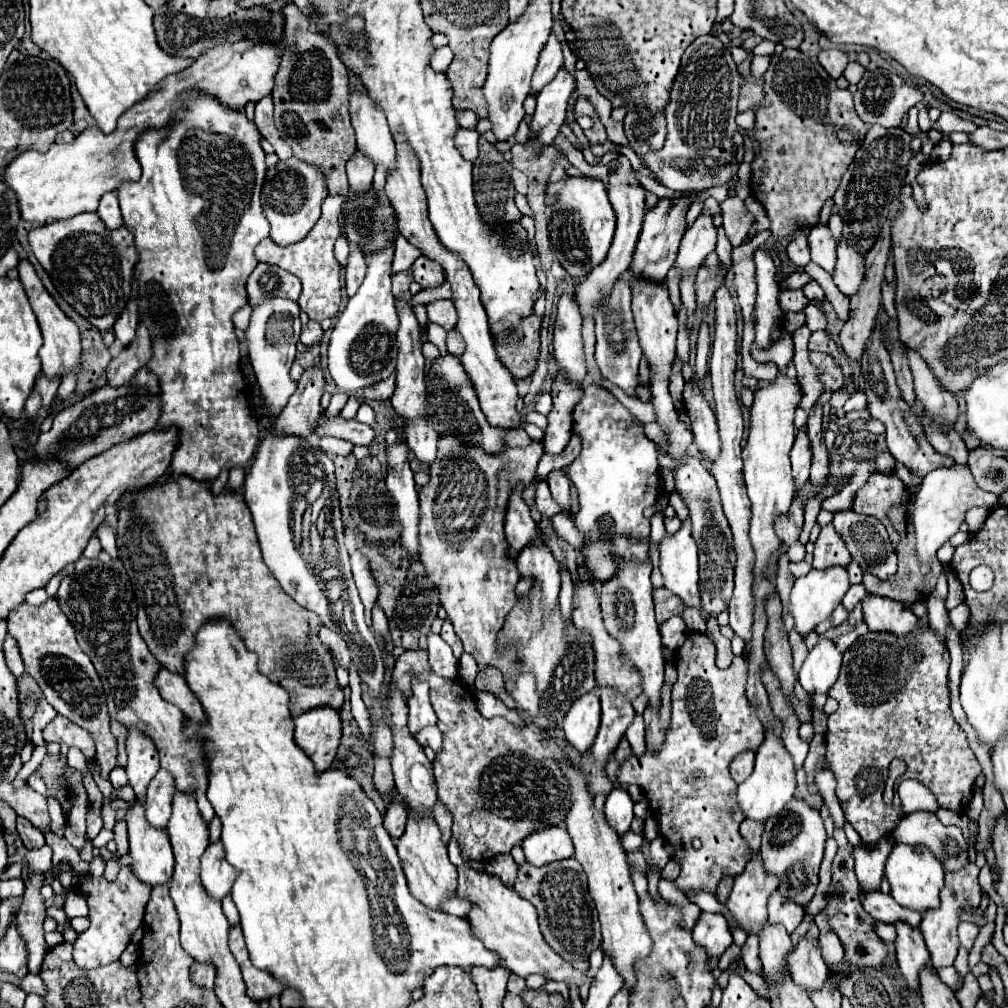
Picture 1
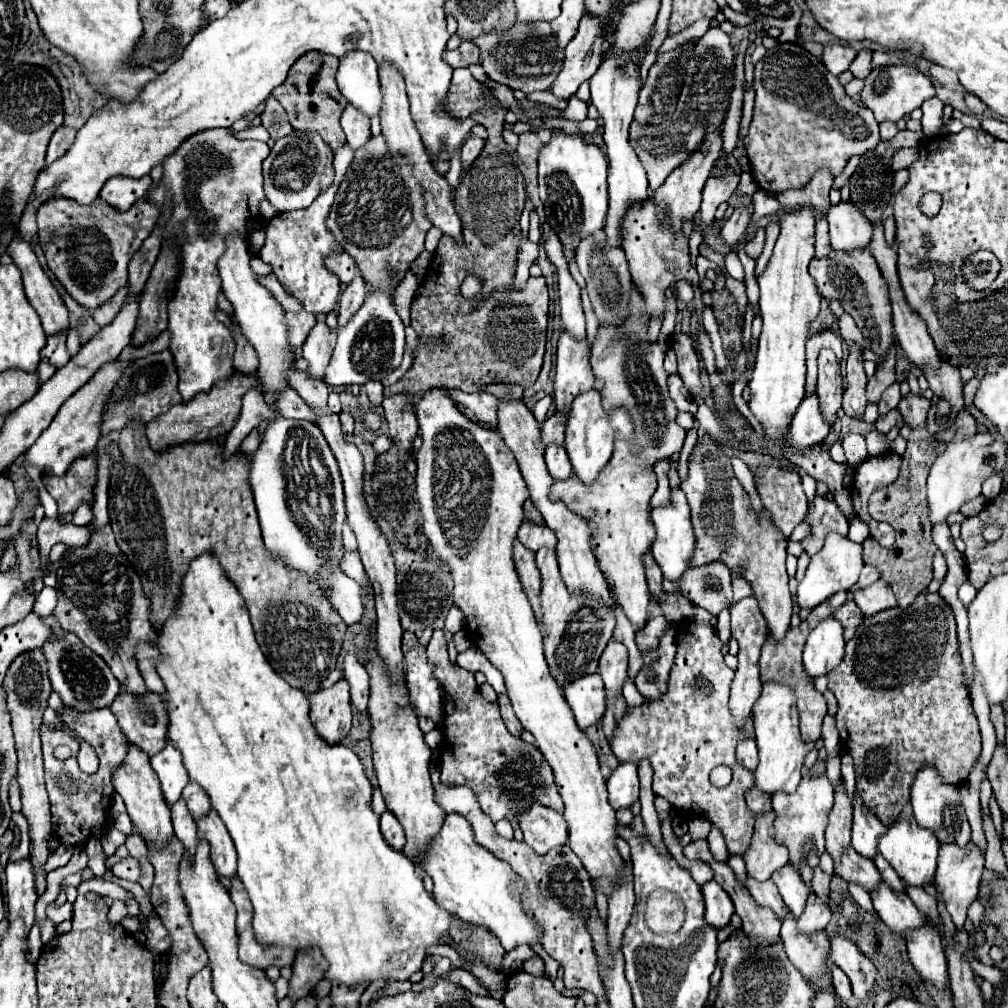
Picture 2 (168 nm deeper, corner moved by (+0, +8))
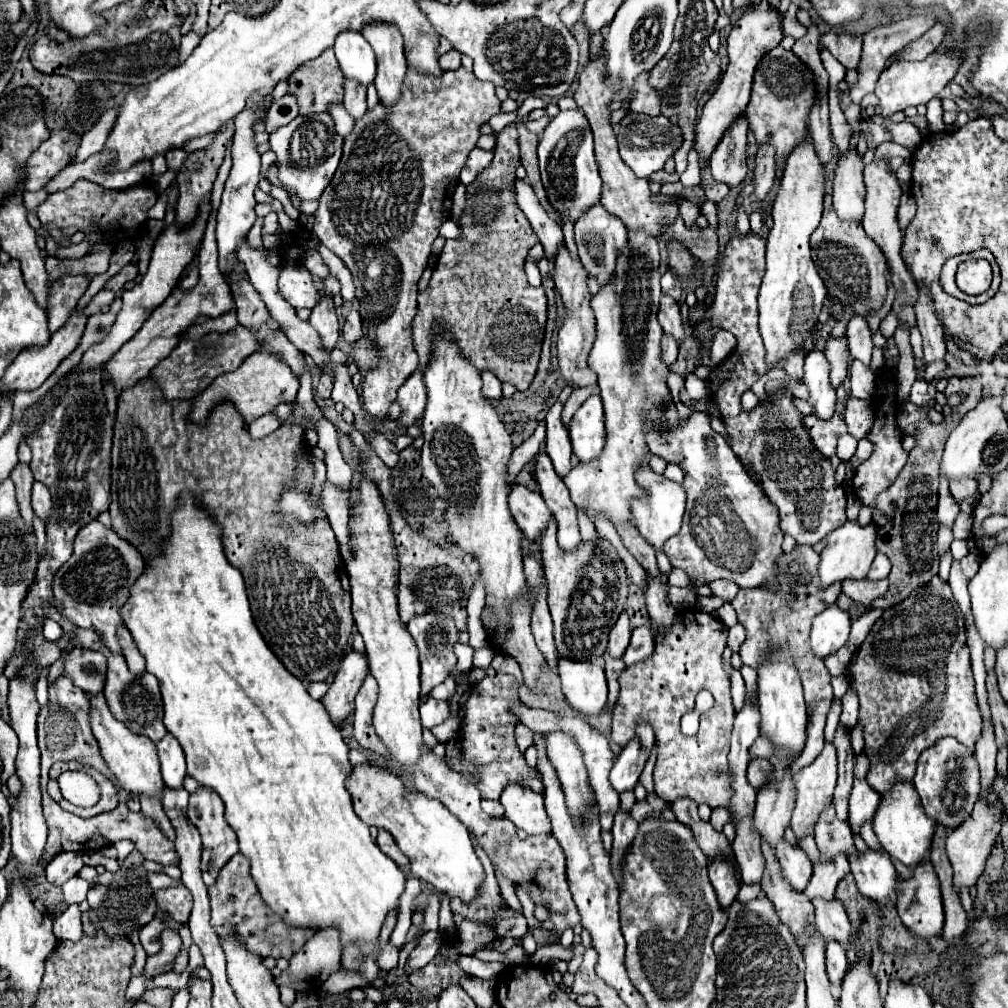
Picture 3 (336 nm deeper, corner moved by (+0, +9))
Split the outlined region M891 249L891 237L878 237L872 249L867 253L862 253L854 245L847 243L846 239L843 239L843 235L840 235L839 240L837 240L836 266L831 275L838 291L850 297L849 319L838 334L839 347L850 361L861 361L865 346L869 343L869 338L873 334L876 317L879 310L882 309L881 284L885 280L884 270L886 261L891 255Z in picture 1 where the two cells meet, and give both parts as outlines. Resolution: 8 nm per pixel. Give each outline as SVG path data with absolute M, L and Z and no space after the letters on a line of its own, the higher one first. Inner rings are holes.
M840 235L836 245L837 260L831 272L834 285L838 291L848 297L858 291L865 273L865 253L858 251L854 245L847 243Z
M878 237L875 240L874 246L869 252L865 253L865 273L861 286L850 297L850 312L849 319L845 322L840 334L838 334L839 347L848 356L849 360L858 362L861 361L865 346L869 343L869 338L873 334L875 320L881 307L881 284L885 280L886 261L891 255L892 240L891 237Z

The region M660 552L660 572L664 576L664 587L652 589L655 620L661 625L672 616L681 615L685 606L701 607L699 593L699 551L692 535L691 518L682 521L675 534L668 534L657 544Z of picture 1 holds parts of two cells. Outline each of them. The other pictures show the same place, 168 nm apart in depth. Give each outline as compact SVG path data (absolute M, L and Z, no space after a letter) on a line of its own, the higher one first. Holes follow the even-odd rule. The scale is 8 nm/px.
M691 518L682 521L675 534L668 534L657 544L660 552L660 572L664 576L664 587L674 595L679 596L685 606L701 607L699 593L699 551L692 535Z
M663 588L652 589L653 602L655 607L655 620L661 625L672 616L681 615L684 610L684 603L679 596L674 595L670 590Z

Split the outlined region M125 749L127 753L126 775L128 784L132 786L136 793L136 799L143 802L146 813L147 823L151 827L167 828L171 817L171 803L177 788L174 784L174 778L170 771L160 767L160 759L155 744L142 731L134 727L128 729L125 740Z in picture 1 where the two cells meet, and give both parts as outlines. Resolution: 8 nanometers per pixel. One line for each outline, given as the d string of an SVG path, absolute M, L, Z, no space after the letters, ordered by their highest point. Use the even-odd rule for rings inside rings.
M128 729L125 740L127 753L126 775L128 784L136 793L136 799L145 802L148 784L160 770L160 759L155 744L142 731Z
M160 767L148 784L146 801L143 802L147 823L150 823L151 827L167 828L171 817L172 798L176 791L170 771Z

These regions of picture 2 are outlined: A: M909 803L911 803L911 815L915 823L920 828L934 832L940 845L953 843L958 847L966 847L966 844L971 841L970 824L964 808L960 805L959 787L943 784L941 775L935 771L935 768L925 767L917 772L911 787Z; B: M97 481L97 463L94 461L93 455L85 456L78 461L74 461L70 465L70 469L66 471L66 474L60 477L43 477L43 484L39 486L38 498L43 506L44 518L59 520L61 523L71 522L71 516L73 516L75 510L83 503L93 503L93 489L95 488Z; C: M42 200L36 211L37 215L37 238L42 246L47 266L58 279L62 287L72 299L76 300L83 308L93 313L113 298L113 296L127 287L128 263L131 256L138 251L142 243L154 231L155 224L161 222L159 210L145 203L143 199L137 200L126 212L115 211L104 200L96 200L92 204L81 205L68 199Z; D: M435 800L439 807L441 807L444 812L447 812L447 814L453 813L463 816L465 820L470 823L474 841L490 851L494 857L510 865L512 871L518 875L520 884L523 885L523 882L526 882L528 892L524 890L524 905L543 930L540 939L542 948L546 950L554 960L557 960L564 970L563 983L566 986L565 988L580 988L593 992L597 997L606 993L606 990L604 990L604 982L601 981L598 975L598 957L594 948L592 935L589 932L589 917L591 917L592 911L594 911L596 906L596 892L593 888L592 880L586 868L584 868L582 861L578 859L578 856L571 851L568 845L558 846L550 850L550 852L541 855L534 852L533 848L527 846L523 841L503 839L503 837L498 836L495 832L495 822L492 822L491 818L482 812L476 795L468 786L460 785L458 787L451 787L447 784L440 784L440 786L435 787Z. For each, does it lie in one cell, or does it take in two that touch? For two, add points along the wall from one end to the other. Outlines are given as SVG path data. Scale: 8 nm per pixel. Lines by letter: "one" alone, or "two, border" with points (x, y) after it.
A: one
B: two, border (42, 484), (57, 503), (57, 519)
C: one
D: one

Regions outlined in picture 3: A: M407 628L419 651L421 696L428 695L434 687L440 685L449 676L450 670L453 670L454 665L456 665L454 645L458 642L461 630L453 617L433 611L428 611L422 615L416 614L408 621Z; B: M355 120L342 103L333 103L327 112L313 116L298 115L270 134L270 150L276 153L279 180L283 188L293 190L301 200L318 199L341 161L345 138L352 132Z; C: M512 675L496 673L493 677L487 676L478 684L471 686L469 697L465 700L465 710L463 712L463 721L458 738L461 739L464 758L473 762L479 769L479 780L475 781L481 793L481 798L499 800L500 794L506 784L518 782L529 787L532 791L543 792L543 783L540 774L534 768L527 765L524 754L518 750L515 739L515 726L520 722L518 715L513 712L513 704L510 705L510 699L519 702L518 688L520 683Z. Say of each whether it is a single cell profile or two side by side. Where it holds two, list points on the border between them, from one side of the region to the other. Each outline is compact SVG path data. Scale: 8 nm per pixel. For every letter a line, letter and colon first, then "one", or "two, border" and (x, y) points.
A: one
B: two, border (327, 111), (333, 120), (336, 131), (344, 138)
C: one

